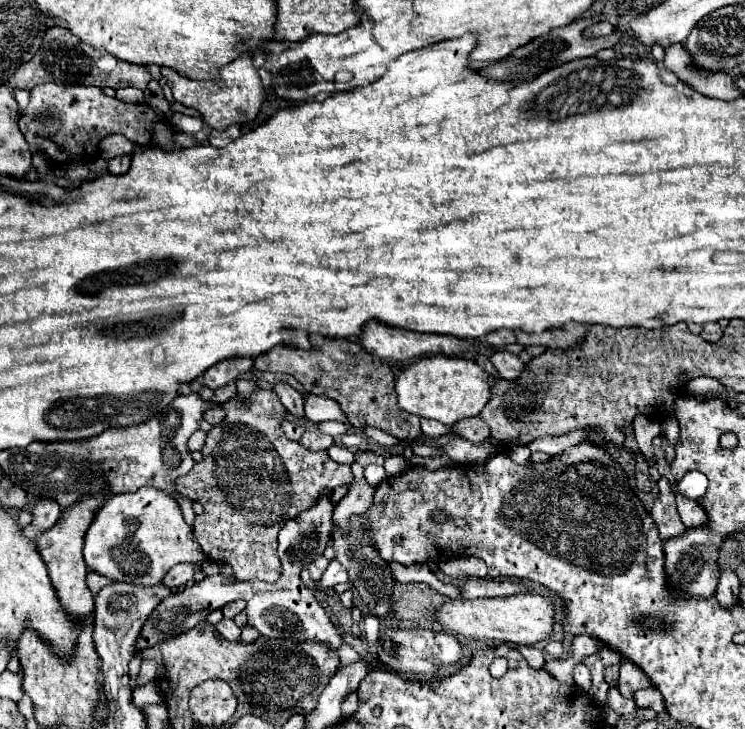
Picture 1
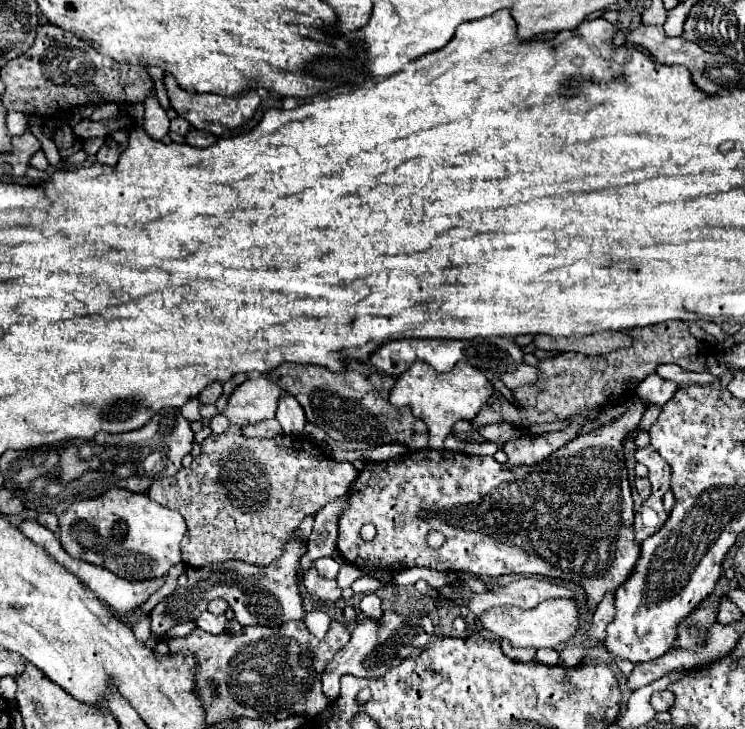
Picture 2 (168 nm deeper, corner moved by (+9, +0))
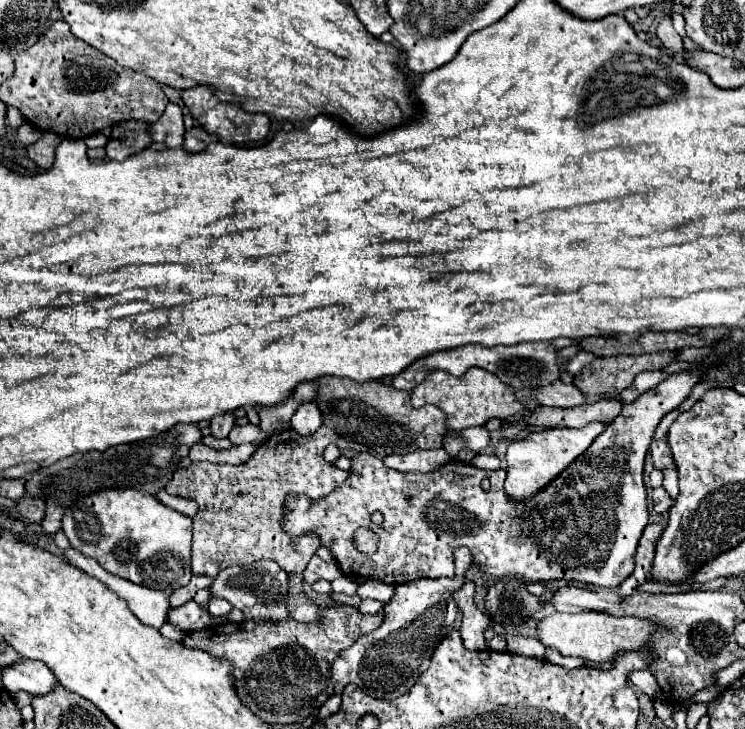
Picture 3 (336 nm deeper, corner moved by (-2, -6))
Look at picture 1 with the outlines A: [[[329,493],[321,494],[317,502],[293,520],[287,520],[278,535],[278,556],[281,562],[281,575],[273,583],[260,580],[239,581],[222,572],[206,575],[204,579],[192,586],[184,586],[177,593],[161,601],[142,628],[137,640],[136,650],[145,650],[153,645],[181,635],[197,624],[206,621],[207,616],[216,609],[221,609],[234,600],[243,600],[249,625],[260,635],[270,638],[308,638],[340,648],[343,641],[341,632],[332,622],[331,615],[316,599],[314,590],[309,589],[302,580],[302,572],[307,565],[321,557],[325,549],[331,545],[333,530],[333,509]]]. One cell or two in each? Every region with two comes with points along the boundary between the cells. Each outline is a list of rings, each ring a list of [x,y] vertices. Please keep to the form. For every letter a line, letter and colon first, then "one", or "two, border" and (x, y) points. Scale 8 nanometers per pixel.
A: one

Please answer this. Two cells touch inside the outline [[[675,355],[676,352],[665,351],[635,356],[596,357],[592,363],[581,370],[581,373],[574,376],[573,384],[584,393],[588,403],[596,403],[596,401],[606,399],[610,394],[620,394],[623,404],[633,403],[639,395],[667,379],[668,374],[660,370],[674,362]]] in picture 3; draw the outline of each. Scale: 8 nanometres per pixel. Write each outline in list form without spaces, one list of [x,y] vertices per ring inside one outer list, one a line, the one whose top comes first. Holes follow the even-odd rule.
[[[659,352],[655,354],[643,355],[617,355],[611,357],[596,357],[586,365],[581,373],[574,376],[573,384],[587,397],[588,403],[596,403],[601,399],[606,399],[610,394],[622,394],[624,389],[627,389],[635,379],[637,373],[641,371],[661,370],[663,367],[674,362],[676,352]]]
[[[660,370],[655,371],[641,371],[635,375],[633,383],[622,391],[621,400],[623,404],[633,403],[639,395],[649,391],[649,389],[656,387],[658,383],[667,379],[668,374]]]

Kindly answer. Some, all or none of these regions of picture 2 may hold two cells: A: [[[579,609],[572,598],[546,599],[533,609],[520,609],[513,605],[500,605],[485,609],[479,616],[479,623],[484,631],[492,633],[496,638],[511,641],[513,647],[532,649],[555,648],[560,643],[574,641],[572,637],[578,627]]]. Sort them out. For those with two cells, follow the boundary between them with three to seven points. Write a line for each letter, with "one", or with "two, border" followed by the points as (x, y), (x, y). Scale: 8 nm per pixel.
A: one

